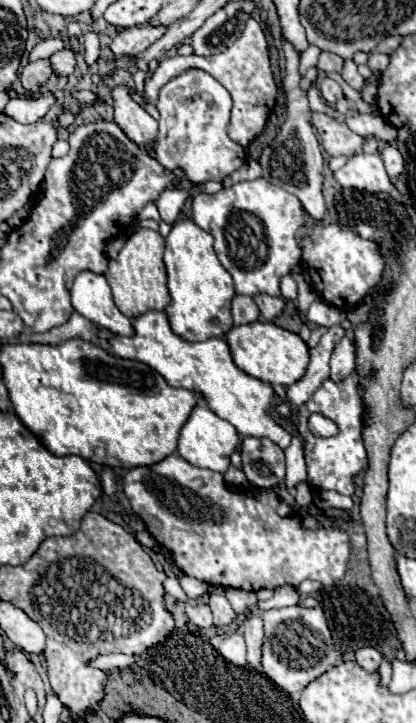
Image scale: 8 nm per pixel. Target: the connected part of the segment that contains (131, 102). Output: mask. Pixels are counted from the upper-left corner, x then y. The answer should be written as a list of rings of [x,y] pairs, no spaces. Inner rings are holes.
[[[124,84],[112,88],[114,100],[114,122],[134,140],[140,148],[154,148],[158,122],[132,98],[132,90]]]

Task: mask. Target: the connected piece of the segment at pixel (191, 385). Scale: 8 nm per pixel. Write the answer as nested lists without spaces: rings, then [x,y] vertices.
[[[148,310],[132,318],[132,328],[134,328],[132,336],[120,336],[106,328],[98,328],[98,336],[108,340],[110,352],[114,356],[148,364],[158,374],[162,374],[166,382],[174,388],[200,392],[206,404],[210,406],[210,410],[216,412],[226,422],[230,422],[238,430],[238,434],[256,436],[256,438],[264,436],[276,442],[280,448],[290,446],[292,436],[272,416],[272,404],[274,404],[272,386],[238,370],[226,340],[222,338],[208,338],[202,342],[184,340],[182,336],[172,332],[166,312],[158,312],[158,310]]]

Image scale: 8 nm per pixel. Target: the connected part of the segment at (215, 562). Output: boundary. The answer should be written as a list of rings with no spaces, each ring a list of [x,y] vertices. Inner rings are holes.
[[[172,454],[152,466],[132,468],[124,476],[124,494],[130,500],[132,510],[144,520],[148,532],[172,552],[178,568],[206,584],[252,592],[258,592],[260,588],[278,588],[284,584],[298,588],[302,580],[316,580],[322,586],[332,586],[342,580],[346,572],[350,544],[348,534],[340,526],[324,526],[316,532],[304,530],[298,516],[282,518],[276,514],[276,506],[280,502],[276,494],[266,494],[264,490],[258,496],[232,492],[226,488],[222,474],[196,468],[178,454]]]

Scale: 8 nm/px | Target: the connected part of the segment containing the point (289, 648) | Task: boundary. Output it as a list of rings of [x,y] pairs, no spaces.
[[[290,606],[280,610],[266,610],[262,620],[266,632],[262,644],[262,670],[276,686],[288,686],[290,694],[304,690],[312,680],[342,660],[342,652],[332,640],[322,606]]]

